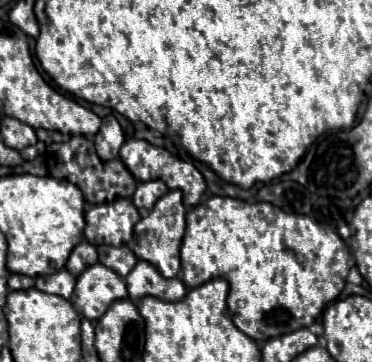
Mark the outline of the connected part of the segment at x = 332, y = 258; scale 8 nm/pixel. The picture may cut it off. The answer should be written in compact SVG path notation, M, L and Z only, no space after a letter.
M210 197L186 213L186 233L180 249L182 281L188 289L224 277L230 285L228 309L234 325L254 341L268 341L292 329L310 327L318 315L340 295L352 265L350 251L340 235L306 215L284 213L270 203L246 203L232 197Z

